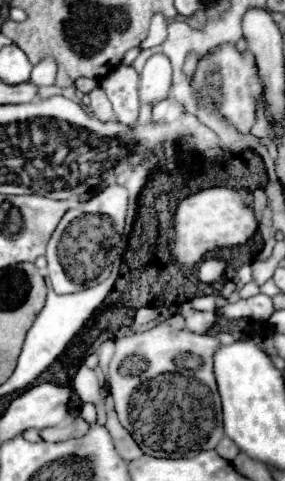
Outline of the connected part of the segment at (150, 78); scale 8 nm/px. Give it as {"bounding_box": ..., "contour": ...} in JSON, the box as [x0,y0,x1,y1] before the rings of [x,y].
{"bounding_box":[140,54,172,104],"contour":[[[154,54],[140,74],[140,104],[162,102],[172,84],[172,66],[164,54]]]}

